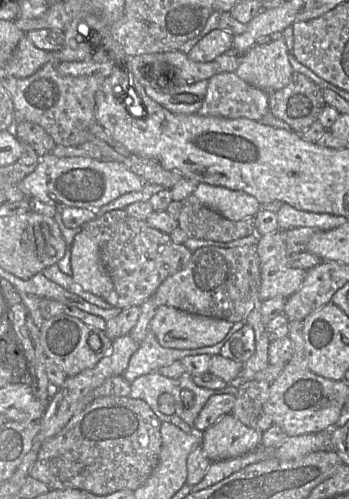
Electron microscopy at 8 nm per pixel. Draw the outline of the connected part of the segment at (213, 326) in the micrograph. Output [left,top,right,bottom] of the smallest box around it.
[150,305,233,349]

